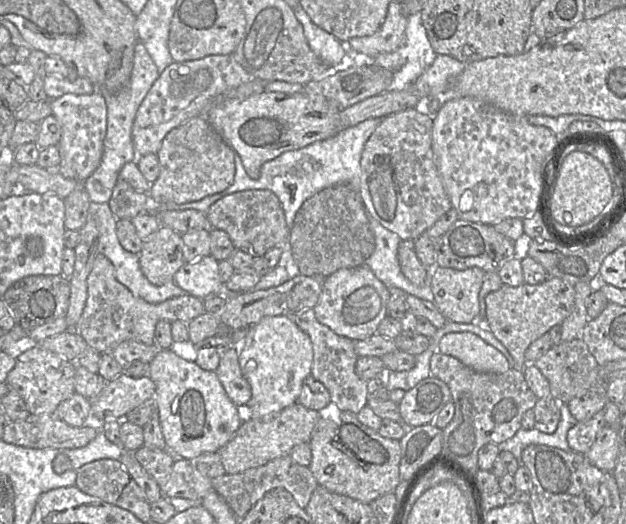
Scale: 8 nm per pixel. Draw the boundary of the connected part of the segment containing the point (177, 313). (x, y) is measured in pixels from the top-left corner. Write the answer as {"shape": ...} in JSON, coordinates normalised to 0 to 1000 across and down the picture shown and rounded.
{"shape":[[[157,485],[149,500],[147,515],[139,529],[139,573],[134,594],[120,628],[115,630],[120,630],[133,643],[142,664],[165,676],[179,672],[185,660],[204,649],[243,658],[246,656],[248,622],[254,613],[302,616],[307,609],[324,597],[327,597],[324,573],[305,563],[278,567],[251,580],[236,578],[214,565],[203,548],[187,536],[184,511],[173,492],[163,485]]]}

